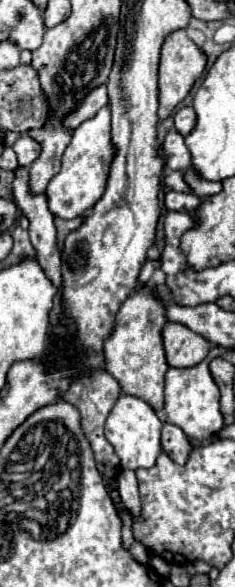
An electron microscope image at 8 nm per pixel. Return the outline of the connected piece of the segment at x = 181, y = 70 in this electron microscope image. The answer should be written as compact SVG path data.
M176 30L172 32L164 46L162 46L162 56L160 56L160 70L158 70L158 98L160 98L160 108L158 108L158 116L166 118L174 112L174 108L188 96L190 88L194 86L194 82L204 74L206 70L206 60L208 56L202 52L202 48L198 48L184 30Z

